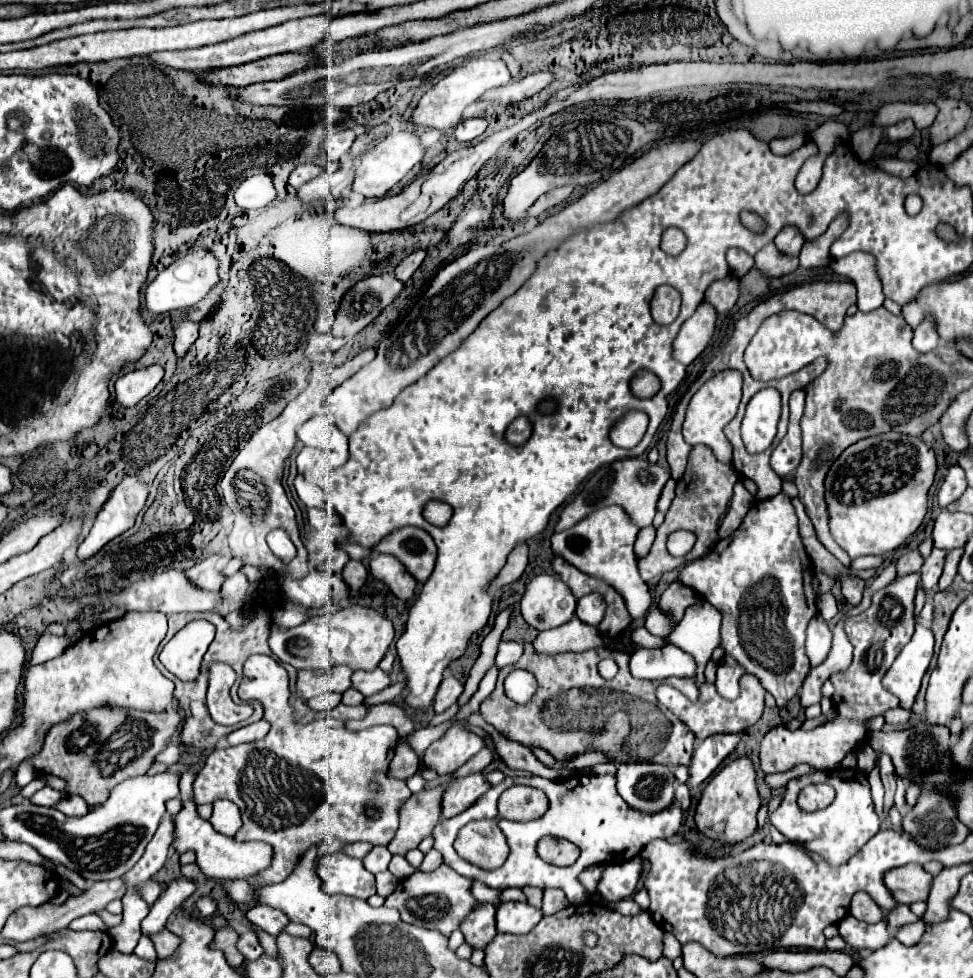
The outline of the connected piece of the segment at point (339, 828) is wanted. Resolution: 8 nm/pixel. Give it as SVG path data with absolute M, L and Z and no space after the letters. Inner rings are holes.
M251 656L243 666L243 674L245 680L239 686L239 694L243 700L259 700L263 704L265 708L263 718L271 724L271 730L263 740L213 750L193 782L193 802L197 806L207 802L211 804L219 798L235 802L241 810L243 820L243 832L237 832L235 840L239 842L257 840L271 844L273 848L271 868L265 868L263 872L259 872L259 876L251 876L249 884L263 886L283 882L293 872L299 854L303 854L313 844L333 840L333 836L345 842L367 840L371 844L387 846L399 828L399 806L411 796L405 780L397 780L387 774L397 744L395 728L383 724L383 726L369 726L365 730L349 730L343 720L335 720L329 716L313 720L311 724L299 724L293 718L295 710L289 702L291 698L289 674L277 660L273 660L271 656ZM371 780L381 784L381 794L377 794L375 798L371 798L371 794L365 794L365 786ZM367 806L375 806L379 814L375 818L367 816Z

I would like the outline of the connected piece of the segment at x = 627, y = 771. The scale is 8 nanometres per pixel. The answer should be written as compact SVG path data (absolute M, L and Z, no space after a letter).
M633 762L617 764L617 792L621 798L641 810L657 812L673 802L675 776L671 766Z

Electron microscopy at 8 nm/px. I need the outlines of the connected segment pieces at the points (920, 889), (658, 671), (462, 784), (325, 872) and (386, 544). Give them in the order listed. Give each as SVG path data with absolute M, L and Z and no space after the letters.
M905 864L901 868L891 870L885 874L885 884L893 892L893 896L899 896L901 902L917 902L927 900L931 892L931 880L933 876L923 870L919 864Z
M639 646L631 654L629 662L631 674L645 680L665 680L665 678L695 678L697 662L693 656L687 656L677 646L665 646L659 650Z
M471 774L465 778L453 780L443 796L441 796L441 814L443 818L453 818L467 810L485 790L489 790L489 782L483 774Z
M343 852L327 854L319 858L317 874L327 894L345 894L363 900L375 894L375 876L365 870L361 858Z
M415 526L399 528L397 532L383 538L375 550L389 552L399 558L407 572L419 582L425 582L431 576L437 558L437 546L433 538L423 528Z

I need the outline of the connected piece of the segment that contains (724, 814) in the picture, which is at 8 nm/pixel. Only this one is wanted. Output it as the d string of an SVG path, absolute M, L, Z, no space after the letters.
M745 756L735 758L727 766L723 766L719 774L715 774L709 780L709 784L705 786L701 794L697 814L695 814L699 832L713 836L713 838L721 838L725 842L739 842L751 836L753 830L757 828L755 816L761 806L761 796L759 796L755 780L757 780L757 774L755 774L751 758L745 758Z

